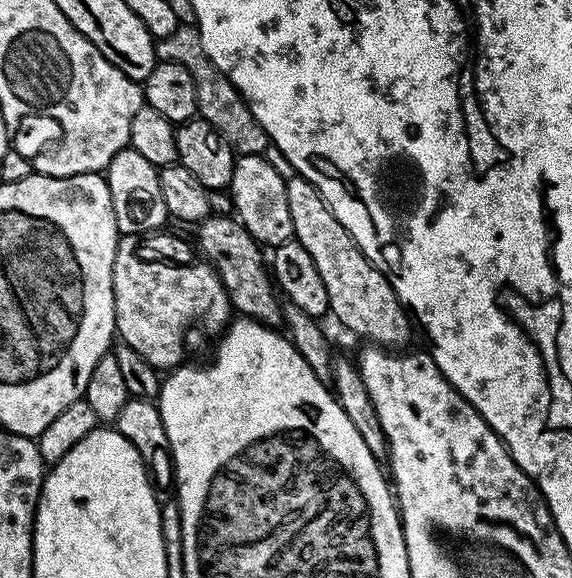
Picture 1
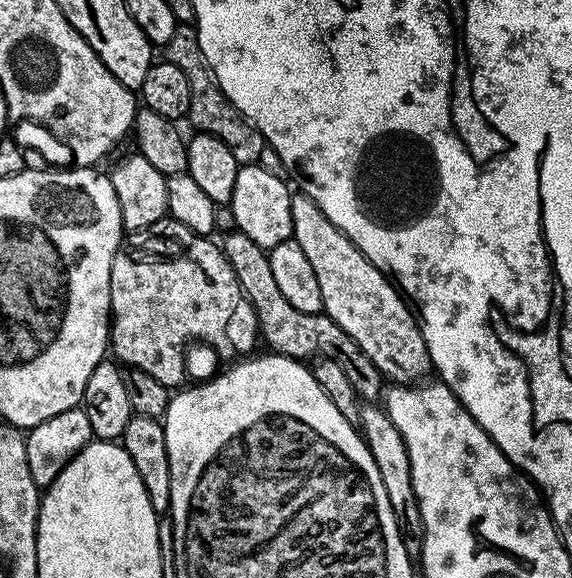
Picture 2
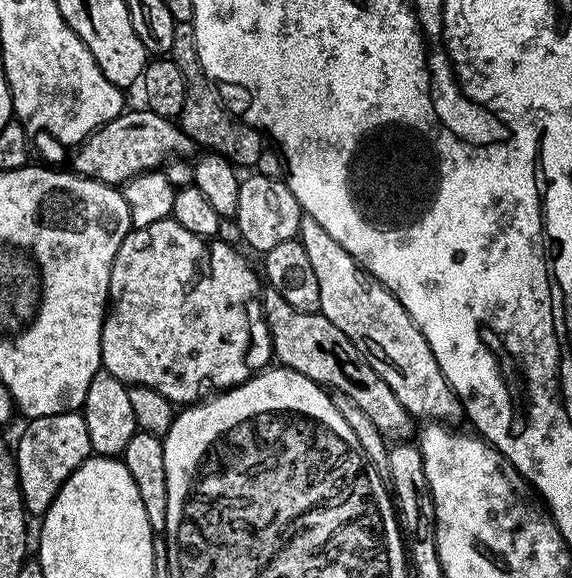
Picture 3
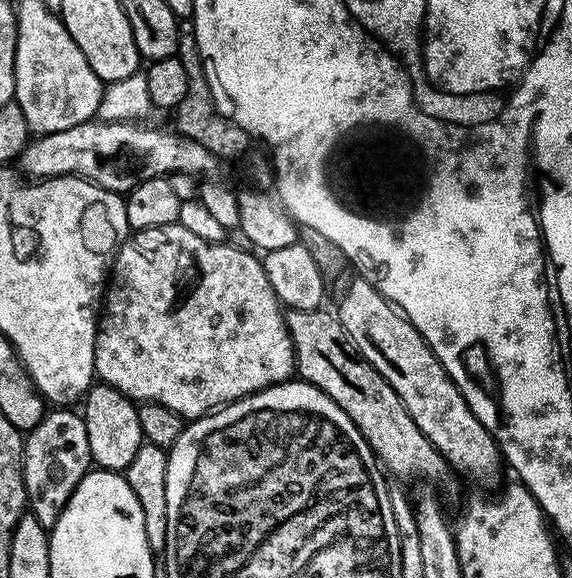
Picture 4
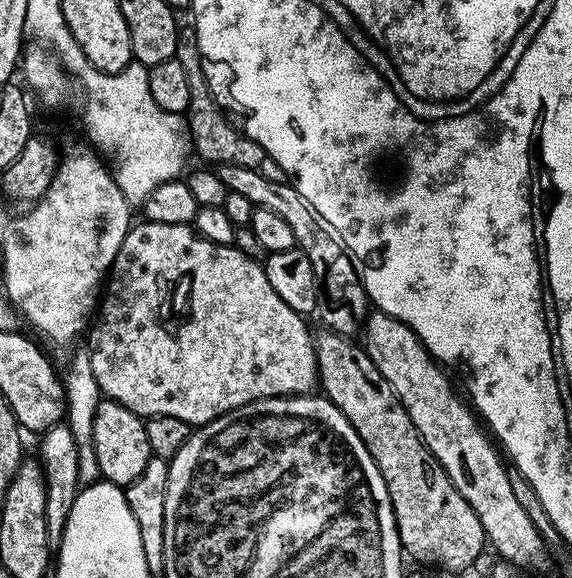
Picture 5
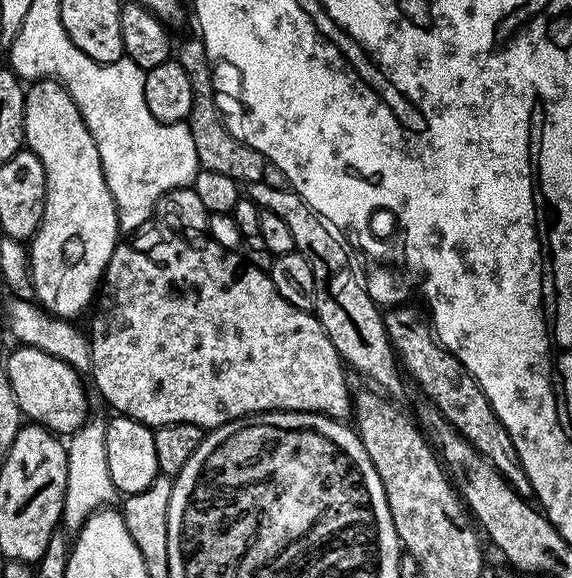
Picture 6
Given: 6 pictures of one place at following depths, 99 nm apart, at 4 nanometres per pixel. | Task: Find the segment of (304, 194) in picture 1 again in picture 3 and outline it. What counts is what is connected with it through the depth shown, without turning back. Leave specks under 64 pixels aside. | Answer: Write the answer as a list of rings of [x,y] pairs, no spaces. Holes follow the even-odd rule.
[[[301,215],[298,239],[302,250],[310,257],[310,266],[318,278],[318,298],[320,312],[378,370],[382,382],[394,390],[394,398],[402,402],[402,406],[414,418],[428,416],[432,422],[456,422],[464,416],[464,407],[460,404],[456,392],[446,382],[446,374],[442,374],[442,366],[438,366],[438,358],[434,358],[434,350],[430,350],[430,342],[422,338],[422,330],[406,314],[402,302],[386,290],[386,286],[371,276],[366,269],[360,267],[351,254],[342,250],[326,230],[322,230],[314,218]]]

